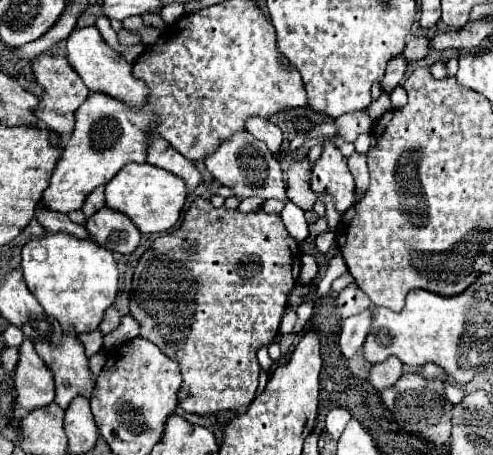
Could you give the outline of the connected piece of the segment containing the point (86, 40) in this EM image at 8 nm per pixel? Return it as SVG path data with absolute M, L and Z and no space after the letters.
M76 27L66 39L66 53L68 53L66 59L70 61L74 71L82 77L82 81L90 91L108 93L130 105L142 105L146 101L146 95L148 95L146 85L132 77L132 65L126 63L126 59L122 59L118 51L106 45L106 41L100 37L96 27L80 27L80 29Z

